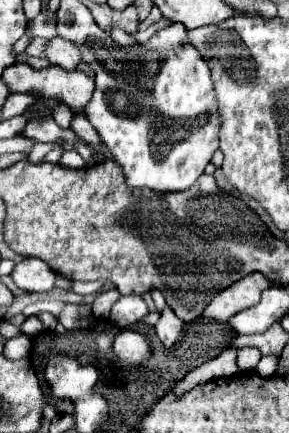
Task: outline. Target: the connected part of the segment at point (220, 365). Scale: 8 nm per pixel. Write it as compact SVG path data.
M230 349L230 351L222 351L218 357L214 357L212 361L204 363L202 367L196 367L192 373L188 373L184 377L184 381L178 383L176 387L176 393L182 393L186 389L192 389L192 385L200 385L204 381L212 381L212 379L220 379L220 377L232 377L236 375L240 369L238 369L238 363L236 363L236 357L238 357L238 349Z

